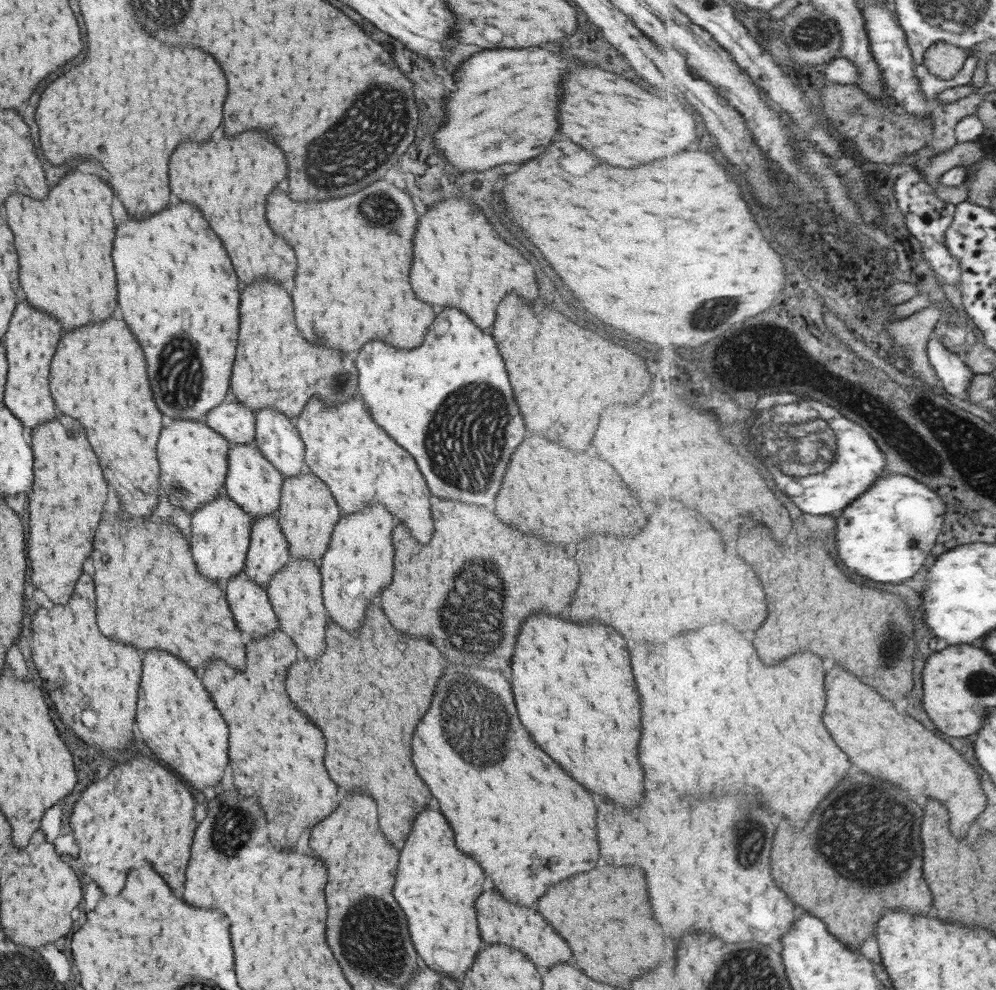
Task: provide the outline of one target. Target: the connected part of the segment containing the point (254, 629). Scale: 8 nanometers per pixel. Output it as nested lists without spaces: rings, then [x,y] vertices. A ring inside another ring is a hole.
[[[243,569],[227,581],[224,596],[235,624],[249,638],[261,638],[278,628],[265,589],[251,582]]]

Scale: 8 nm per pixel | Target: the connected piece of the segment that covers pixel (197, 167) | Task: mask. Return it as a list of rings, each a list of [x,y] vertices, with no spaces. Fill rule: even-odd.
[[[253,130],[243,132],[235,138],[221,138],[217,142],[209,140],[207,144],[183,142],[175,148],[175,152],[169,158],[171,192],[175,192],[181,202],[191,202],[191,206],[195,206],[203,214],[211,230],[223,242],[227,256],[233,264],[233,270],[237,274],[237,280],[245,286],[259,278],[271,278],[277,280],[279,284],[283,284],[283,278],[287,278],[287,282],[293,280],[295,274],[293,250],[279,236],[273,236],[273,232],[265,222],[265,198],[285,178],[285,172],[287,168],[281,150],[277,146],[271,146],[271,142],[263,134]]]

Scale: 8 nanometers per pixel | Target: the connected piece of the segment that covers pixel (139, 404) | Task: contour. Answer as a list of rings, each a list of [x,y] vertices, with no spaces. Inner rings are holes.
[[[107,318],[105,322],[93,324],[93,326],[83,326],[79,330],[73,330],[65,334],[57,350],[51,358],[51,370],[49,370],[49,390],[51,398],[55,402],[55,408],[61,414],[67,414],[75,418],[79,424],[83,424],[83,430],[87,434],[87,440],[91,444],[91,450],[95,452],[99,466],[103,470],[103,478],[109,486],[113,486],[117,498],[121,502],[129,504],[119,504],[121,510],[129,518],[145,518],[157,504],[158,488],[158,460],[156,457],[156,444],[159,430],[161,430],[161,414],[157,412],[147,376],[145,376],[145,360],[139,344],[133,340],[131,332],[123,324],[123,320],[117,318]]]

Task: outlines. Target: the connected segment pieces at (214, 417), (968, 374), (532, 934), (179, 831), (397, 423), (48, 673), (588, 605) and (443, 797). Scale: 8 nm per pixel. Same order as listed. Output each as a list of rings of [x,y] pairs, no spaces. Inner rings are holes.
[[[228,395],[219,405],[202,416],[206,423],[228,443],[253,443],[255,434],[254,413]]]
[[[935,336],[931,337],[928,342],[928,357],[930,363],[934,367],[938,378],[945,383],[944,390],[949,395],[961,398],[961,403],[967,404],[969,399],[970,390],[968,388],[972,385],[970,382],[972,378],[977,375],[971,366],[967,366],[965,361],[960,357],[961,353],[953,353],[947,350],[945,346],[940,342],[940,338]]]
[[[495,890],[483,892],[475,900],[475,910],[477,910],[477,928],[479,928],[483,942],[519,948],[535,964],[539,974],[545,974],[547,968],[551,968],[555,962],[569,960],[571,952],[569,952],[567,944],[533,910],[517,910],[517,906],[507,904]]]
[[[137,756],[125,764],[117,764],[103,780],[93,780],[71,812],[71,830],[79,850],[81,870],[95,882],[105,896],[117,896],[125,884],[129,858],[135,852],[145,854],[145,844],[155,842],[151,858],[155,872],[175,892],[183,886],[183,874],[189,860],[191,838],[195,830],[193,798],[189,790],[165,768],[153,764],[149,758]]]
[[[445,308],[435,316],[423,344],[415,350],[401,352],[383,342],[367,342],[357,352],[357,386],[371,420],[411,454],[429,492],[437,498],[487,506],[499,490],[509,456],[523,440],[523,420],[517,414],[495,342],[491,335],[479,332],[465,314]]]
[[[81,574],[65,606],[35,610],[31,620],[31,658],[43,680],[43,688],[55,706],[59,720],[85,744],[97,744],[105,756],[117,756],[131,746],[131,728],[135,722],[135,700],[141,676],[141,658],[135,648],[111,642],[95,626],[93,582]],[[81,714],[93,724],[85,726]]]
[[[665,504],[657,508],[649,516],[643,530],[631,538],[591,536],[579,542],[575,562],[579,566],[579,584],[569,606],[571,622],[601,622],[635,642],[661,642],[663,638],[673,640],[679,634],[697,630],[701,626],[707,626],[709,622],[731,622],[729,616],[745,618],[737,620],[737,626],[743,632],[759,630],[767,620],[767,596],[755,570],[739,556],[727,554],[721,534],[715,532],[701,514],[695,514],[695,510],[677,504]]]
[[[447,666],[437,682],[427,714],[421,718],[417,730],[413,732],[411,748],[411,760],[419,778],[431,796],[439,802],[441,814],[447,818],[451,830],[455,832],[455,846],[459,846],[463,854],[475,858],[475,862],[481,864],[493,888],[503,898],[507,898],[507,902],[529,908],[537,902],[539,896],[547,892],[549,884],[555,886],[557,882],[573,874],[587,872],[595,866],[597,840],[595,806],[591,802],[591,794],[583,790],[583,786],[579,786],[573,778],[569,778],[547,754],[543,754],[531,742],[529,734],[517,720],[509,684],[499,672],[471,670],[467,674],[467,668],[463,666]],[[455,722],[463,722],[463,732],[467,732],[465,738],[469,738],[469,744],[461,742],[461,724]]]

